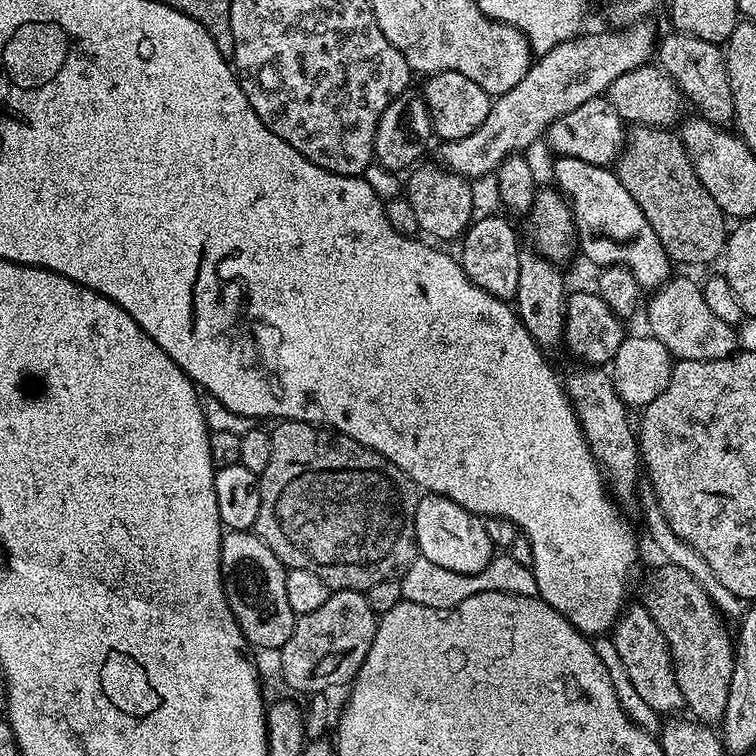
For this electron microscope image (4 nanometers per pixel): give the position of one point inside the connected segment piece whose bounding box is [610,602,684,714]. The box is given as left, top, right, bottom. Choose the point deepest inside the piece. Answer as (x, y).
(643, 649)

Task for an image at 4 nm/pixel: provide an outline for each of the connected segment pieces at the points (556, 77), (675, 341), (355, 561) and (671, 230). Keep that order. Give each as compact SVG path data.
M637 22L623 30L608 30L612 32L588 32L578 34L573 40L562 42L554 46L554 50L543 53L528 68L526 78L514 86L514 90L506 90L501 96L493 99L490 106L490 114L486 114L486 122L474 130L466 138L457 140L445 140L439 146L440 160L445 169L456 172L465 178L475 178L482 175L495 173L496 167L510 155L523 153L524 148L528 148L536 139L543 137L549 125L562 114L570 114L577 106L582 106L582 102L593 100L595 96L604 96L609 86L614 82L614 78L622 78L622 74L630 74L630 70L641 68L653 59L656 45L658 43L658 31L652 22Z
M676 274L665 280L649 296L652 297L649 300L647 297L646 300L647 331L654 338L658 338L658 342L662 342L662 346L666 346L668 353L676 360L717 360L736 355L737 329L722 322L722 318L718 318L718 314L714 314L714 310L706 306L704 289L699 283L695 284L694 281Z
M281 420L275 427L271 429L270 463L264 472L259 473L260 505L258 506L258 518L254 531L262 543L283 562L285 569L311 570L313 574L318 574L318 578L322 578L322 582L326 582L329 589L332 590L367 593L368 588L374 586L374 582L386 582L403 576L404 571L416 561L418 555L416 507L420 501L421 493L418 491L416 483L382 454L362 446L362 442L354 442L354 438L350 438L346 434L332 431L331 428L325 428L319 424L307 424L301 420Z
M633 127L627 133L614 171L630 198L634 198L642 214L646 214L646 222L650 222L654 234L658 234L658 242L662 242L673 265L708 264L723 257L726 217L714 198L706 194L706 186L698 182L698 174L694 174L694 166L675 131Z

